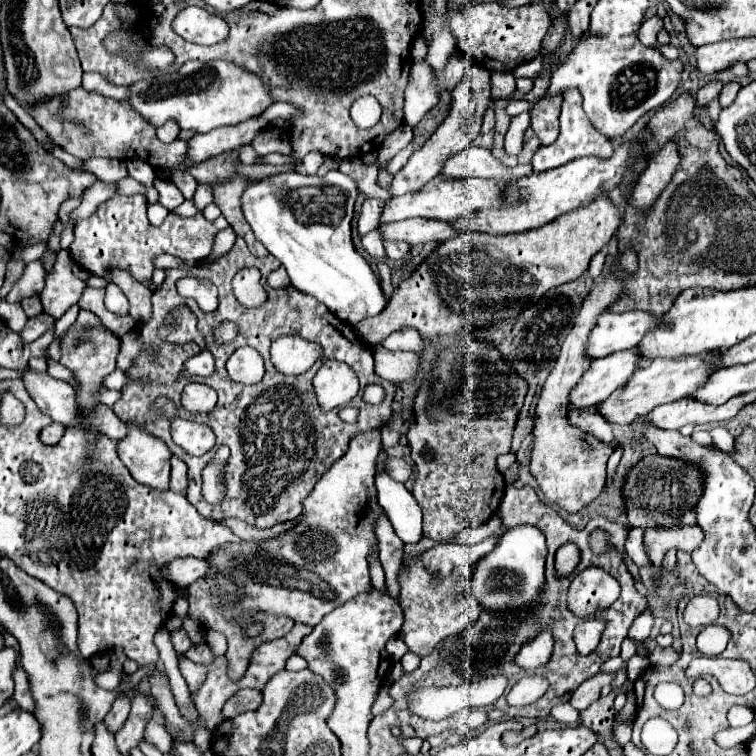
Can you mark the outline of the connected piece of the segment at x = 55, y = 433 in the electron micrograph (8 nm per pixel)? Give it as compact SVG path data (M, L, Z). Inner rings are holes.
M46 426L46 428L42 430L40 438L42 438L44 444L54 446L54 444L62 438L62 434L64 434L64 428L62 428L62 426Z

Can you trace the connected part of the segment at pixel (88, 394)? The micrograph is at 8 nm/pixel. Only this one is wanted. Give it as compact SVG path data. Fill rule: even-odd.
M70 328L68 336L62 340L60 364L70 368L72 374L82 382L82 388L78 390L78 402L84 410L90 408L92 404L96 404L94 394L102 388L102 378L106 374L114 372L118 348L120 348L120 340L104 328L96 328L96 330L74 330L74 328Z

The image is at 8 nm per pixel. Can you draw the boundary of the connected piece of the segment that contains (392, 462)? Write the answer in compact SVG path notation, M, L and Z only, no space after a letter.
M386 456L384 460L384 470L386 474L390 474L396 482L406 482L412 474L412 468L408 462L404 462L402 458L392 458L392 456Z

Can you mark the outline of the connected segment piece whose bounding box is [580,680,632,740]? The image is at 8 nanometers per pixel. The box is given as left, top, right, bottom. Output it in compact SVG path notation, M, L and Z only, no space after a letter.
M628 680L626 684L622 684L620 688L614 688L608 696L602 696L598 698L592 706L588 706L586 710L580 712L580 720L582 720L582 726L598 732L600 736L604 736L606 740L614 740L612 736L612 724L614 724L614 698L618 694L628 694L632 692L632 682Z

